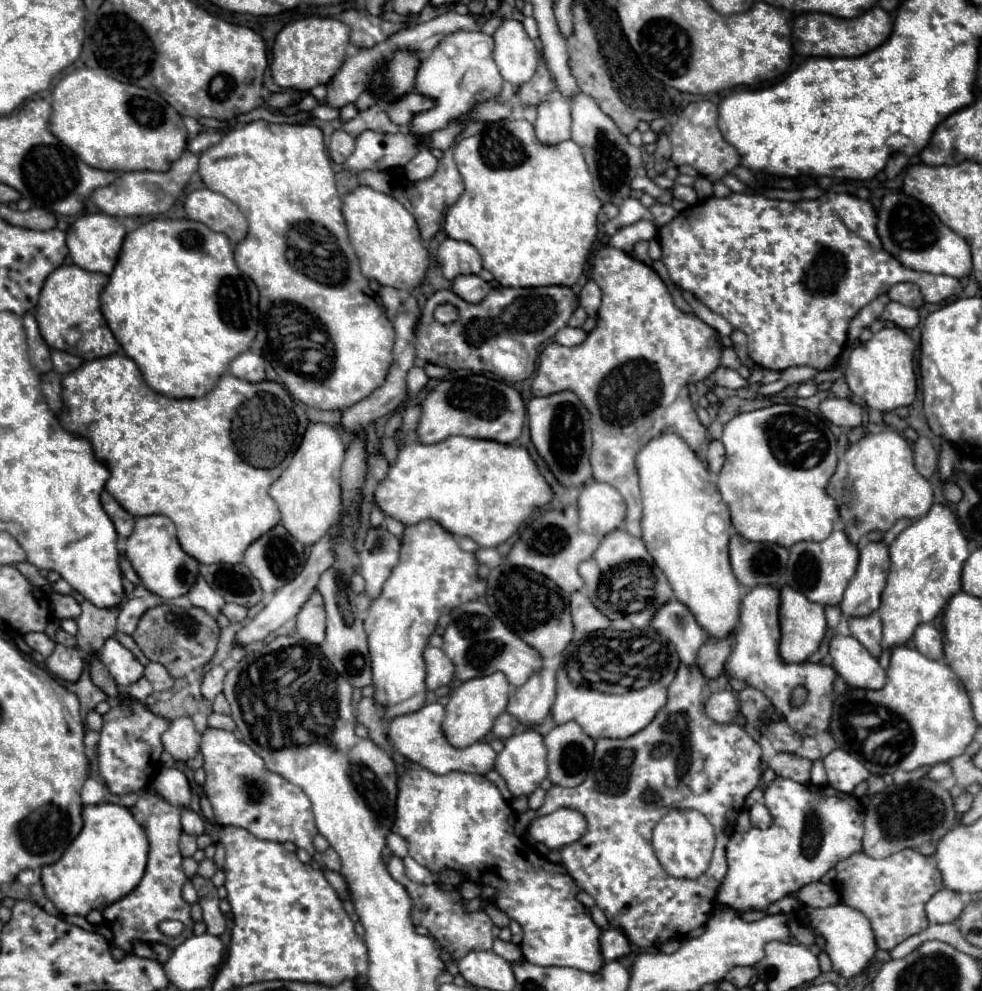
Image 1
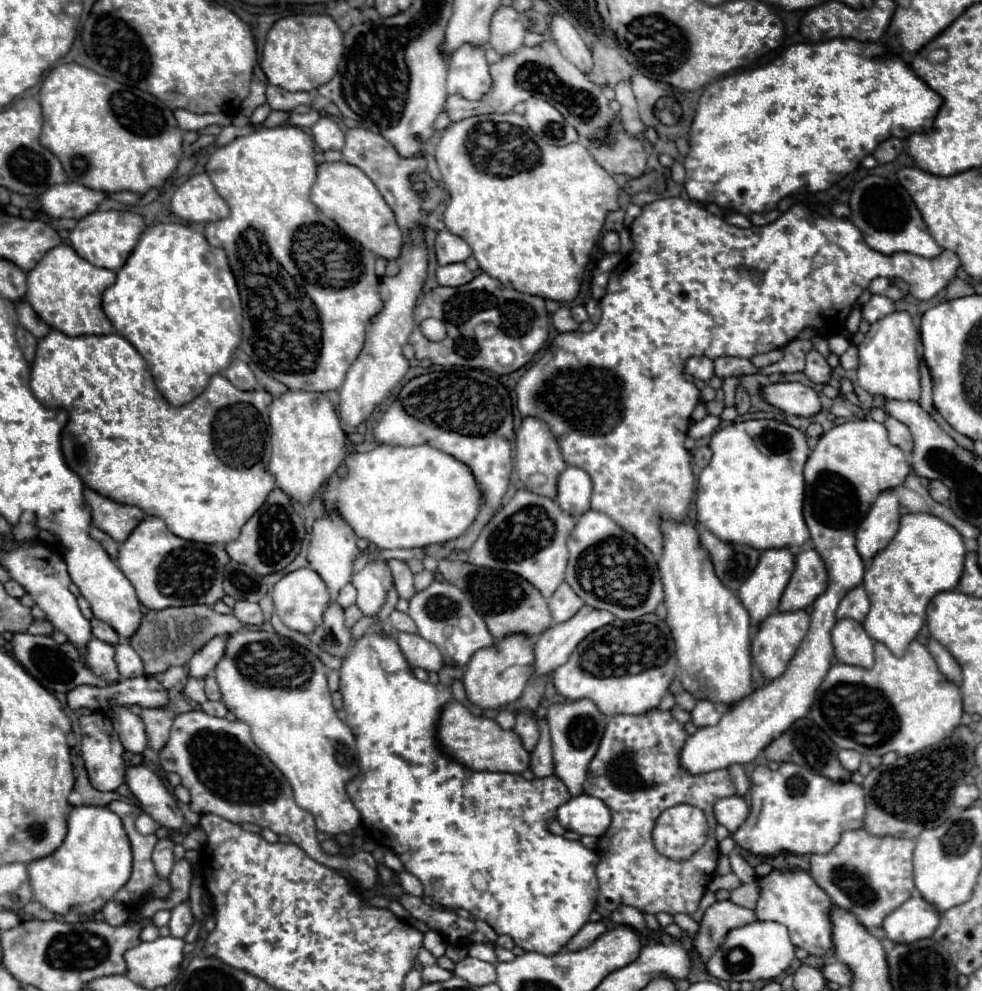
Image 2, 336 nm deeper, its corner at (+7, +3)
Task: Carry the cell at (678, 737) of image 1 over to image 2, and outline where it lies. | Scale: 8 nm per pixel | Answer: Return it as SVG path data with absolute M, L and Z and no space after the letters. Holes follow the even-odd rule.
M651 710L639 716L619 714L609 720L611 722L605 728L603 740L589 764L589 774L583 784L583 792L601 798L613 816L609 830L599 838L597 902L607 910L627 904L651 914L693 914L707 884L715 876L719 858L713 834L717 826L717 820L713 818L713 802L735 794L733 780L727 770L715 770L713 774L693 778L677 766L677 750L681 750L681 742L685 742L689 734L683 730L683 724L671 716L671 712ZM695 806L707 816L709 834L705 816ZM653 840L661 854L655 850ZM689 854L693 856L689 858Z

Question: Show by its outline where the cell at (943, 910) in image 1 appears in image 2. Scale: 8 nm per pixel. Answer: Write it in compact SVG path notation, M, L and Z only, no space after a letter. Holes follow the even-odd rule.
M913 894L897 910L885 916L883 930L891 942L909 944L933 936L937 922L939 922L939 912L919 894Z

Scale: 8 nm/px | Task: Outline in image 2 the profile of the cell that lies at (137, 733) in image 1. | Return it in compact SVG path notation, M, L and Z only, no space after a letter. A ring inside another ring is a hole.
M93 712L89 716L79 718L81 724L81 734L83 734L83 744L81 744L81 756L85 760L85 768L91 780L91 786L97 790L117 790L125 782L125 762L123 762L123 752L125 748L119 742L117 732L113 730L113 724L107 714L103 712Z

